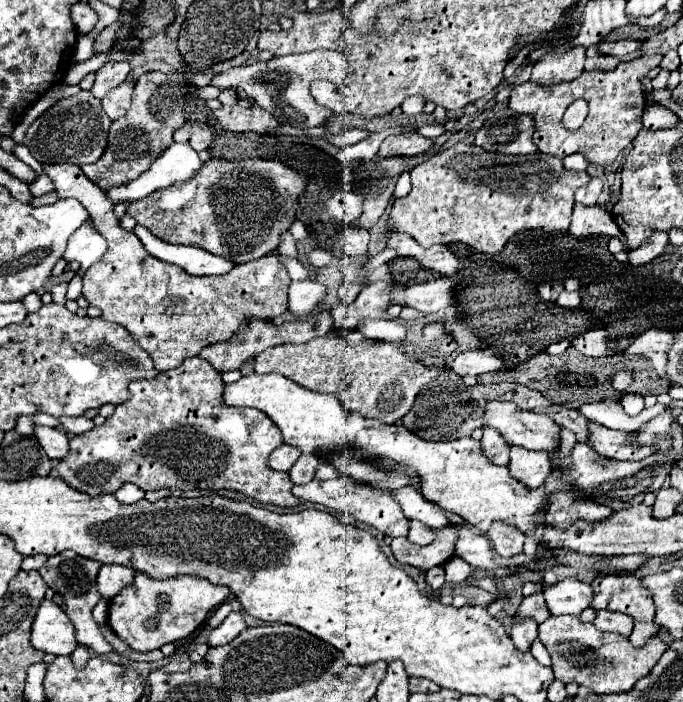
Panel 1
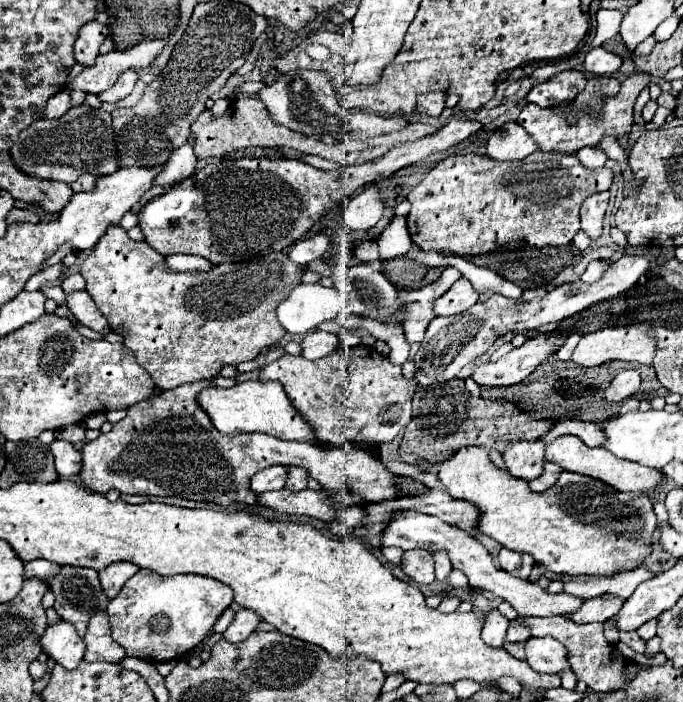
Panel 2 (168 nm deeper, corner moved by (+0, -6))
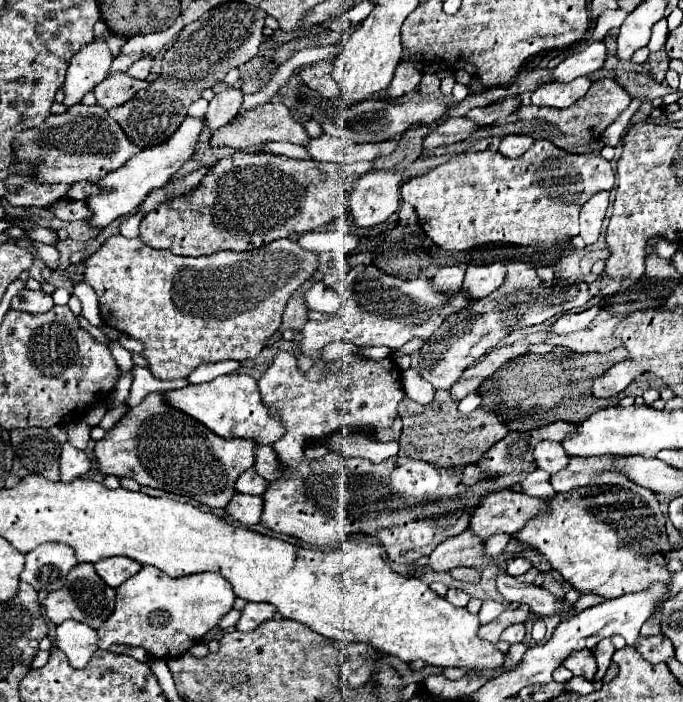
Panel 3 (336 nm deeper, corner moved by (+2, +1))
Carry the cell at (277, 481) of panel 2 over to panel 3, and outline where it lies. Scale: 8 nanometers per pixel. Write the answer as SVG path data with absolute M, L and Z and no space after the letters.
M250 467L248 471L244 471L244 475L238 477L236 481L236 491L238 493L248 493L248 495L262 495L262 491L266 489L266 481L256 473L254 467Z

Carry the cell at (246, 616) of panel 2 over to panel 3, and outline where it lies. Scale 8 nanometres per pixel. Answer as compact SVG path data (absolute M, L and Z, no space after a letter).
M248 603L242 611L242 617L236 625L238 631L254 631L258 629L262 623L270 621L276 613L276 607L270 603Z

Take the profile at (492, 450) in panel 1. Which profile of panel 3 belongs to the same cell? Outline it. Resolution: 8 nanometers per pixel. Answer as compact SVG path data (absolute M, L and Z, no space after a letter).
M554 441L538 443L534 449L534 459L538 463L538 469L544 469L552 475L556 471L562 471L562 467L566 467L568 463L568 455L564 453L564 447Z

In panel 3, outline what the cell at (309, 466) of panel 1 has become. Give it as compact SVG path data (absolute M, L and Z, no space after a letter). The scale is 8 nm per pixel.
M258 445L254 449L256 453L256 461L254 461L254 469L260 477L264 477L266 481L272 481L272 479L278 479L282 473L280 473L280 467L278 467L278 457L276 457L276 451L270 447L270 445Z

